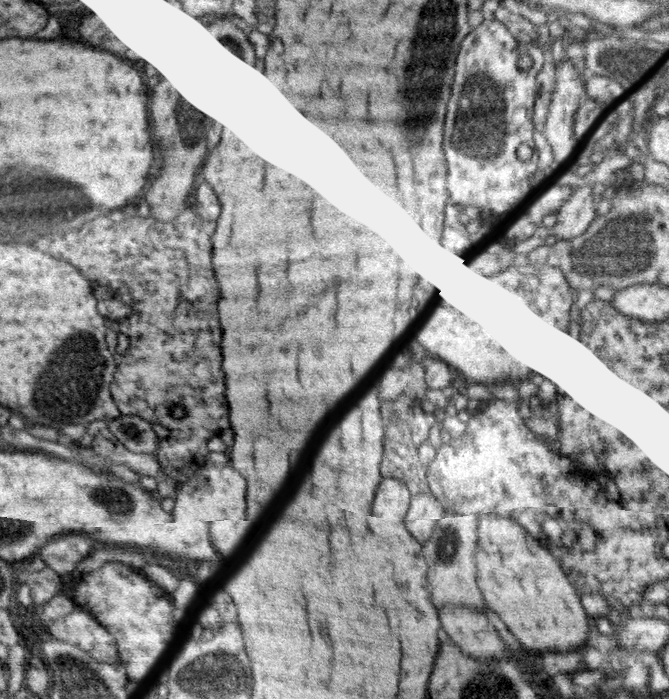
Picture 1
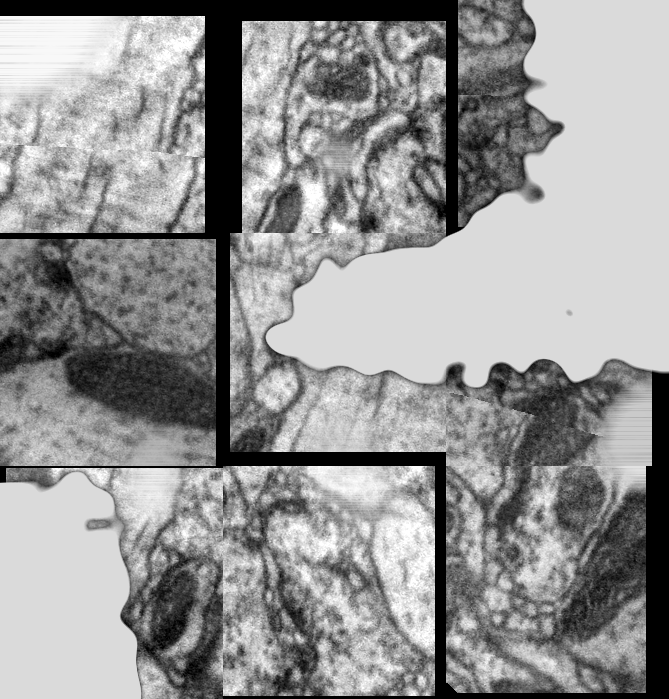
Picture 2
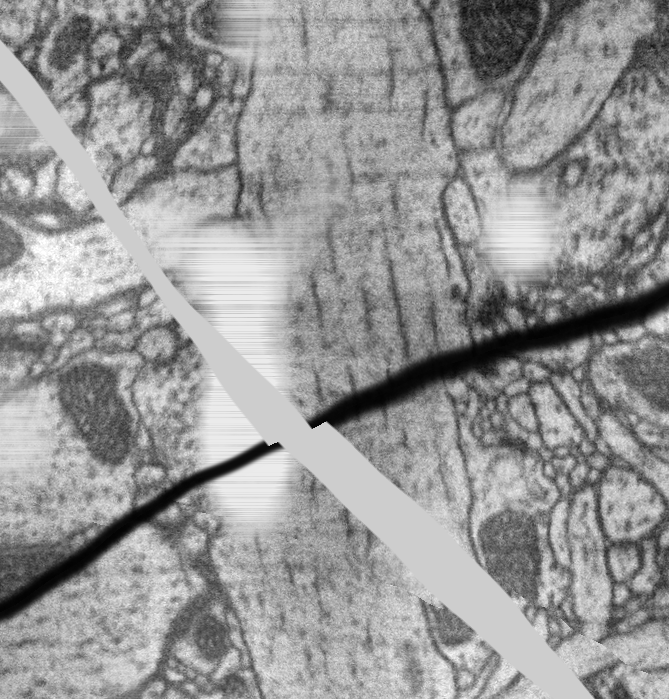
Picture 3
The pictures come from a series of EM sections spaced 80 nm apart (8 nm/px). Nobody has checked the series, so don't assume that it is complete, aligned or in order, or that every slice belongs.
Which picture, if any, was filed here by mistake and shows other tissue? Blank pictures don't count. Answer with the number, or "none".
none

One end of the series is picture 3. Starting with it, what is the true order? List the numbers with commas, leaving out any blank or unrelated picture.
3, 1, 2

